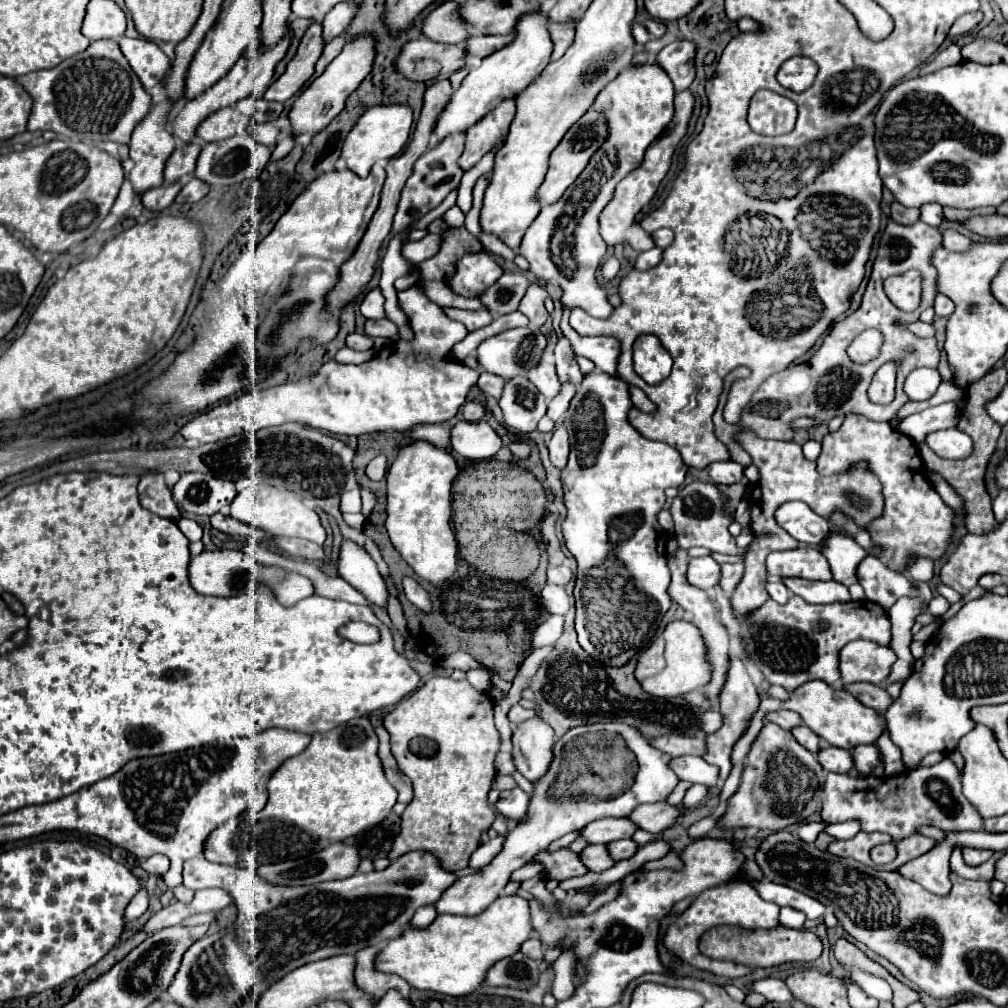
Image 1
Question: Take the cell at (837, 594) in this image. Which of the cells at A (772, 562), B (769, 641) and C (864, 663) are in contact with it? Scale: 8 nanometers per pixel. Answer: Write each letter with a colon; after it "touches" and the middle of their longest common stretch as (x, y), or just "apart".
A: touches (807, 579)
B: touches (818, 604)
C: apart

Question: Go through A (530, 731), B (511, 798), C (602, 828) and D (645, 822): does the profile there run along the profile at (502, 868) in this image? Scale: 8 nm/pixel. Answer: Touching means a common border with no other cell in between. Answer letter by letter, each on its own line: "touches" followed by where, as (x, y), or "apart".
A: touches (549, 764)
B: touches (525, 812)
C: touches (601, 818)
D: touches (645, 803)

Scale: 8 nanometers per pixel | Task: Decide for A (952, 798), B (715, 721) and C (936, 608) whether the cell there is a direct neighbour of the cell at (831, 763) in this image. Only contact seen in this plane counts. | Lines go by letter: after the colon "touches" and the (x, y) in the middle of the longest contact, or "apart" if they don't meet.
A: touches (836, 773)
B: apart
C: apart

